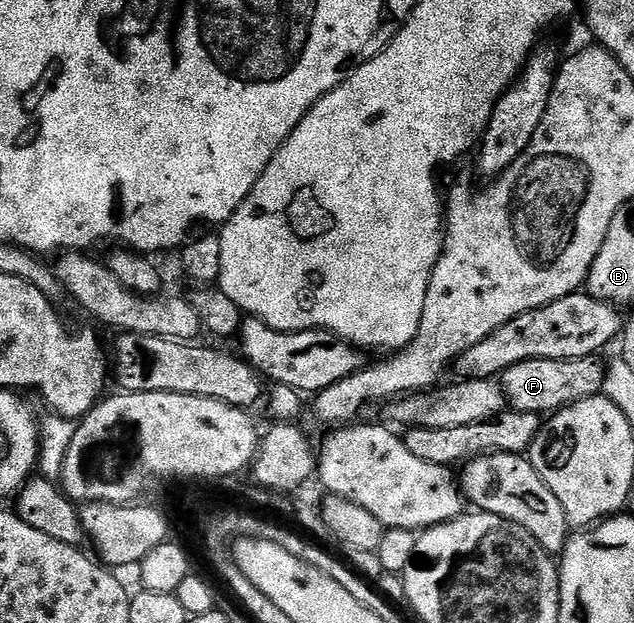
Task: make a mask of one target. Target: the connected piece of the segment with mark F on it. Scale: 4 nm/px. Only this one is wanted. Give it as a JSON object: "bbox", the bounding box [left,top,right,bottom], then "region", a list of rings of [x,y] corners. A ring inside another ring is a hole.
{"bbox":[500,356,607,415],"region":[[[597,356],[571,361],[556,359],[532,359],[516,363],[501,374],[500,384],[506,391],[509,408],[515,413],[553,415],[585,397],[597,397],[606,383],[607,366],[598,362]]]}

